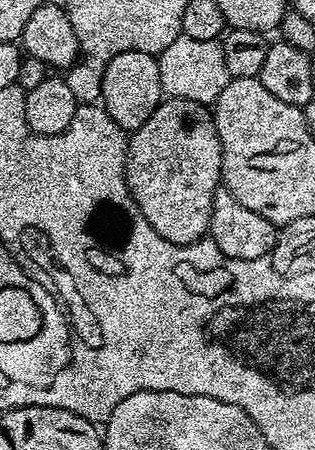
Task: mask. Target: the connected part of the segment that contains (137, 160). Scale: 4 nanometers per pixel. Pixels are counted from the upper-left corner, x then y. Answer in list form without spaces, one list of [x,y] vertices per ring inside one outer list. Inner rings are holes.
[[[166,98],[128,140],[127,189],[151,229],[175,245],[201,242],[209,230],[213,198],[223,183],[212,110],[203,103]]]

